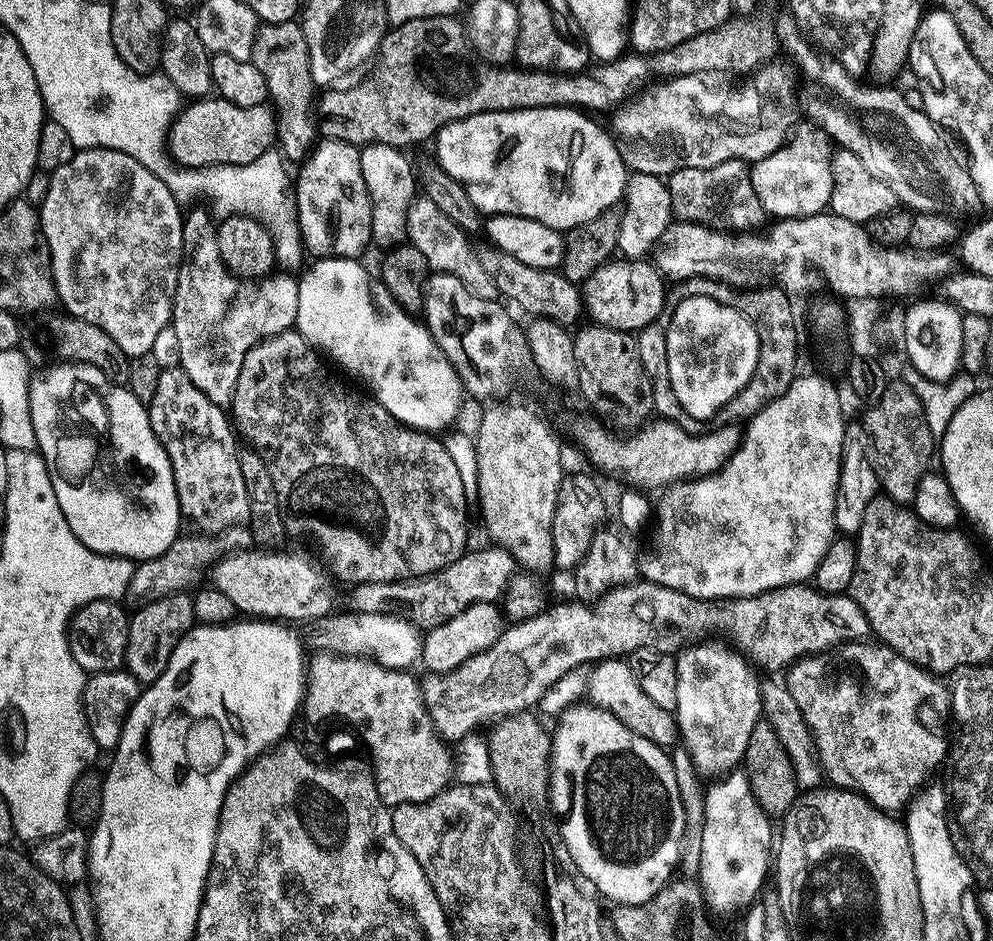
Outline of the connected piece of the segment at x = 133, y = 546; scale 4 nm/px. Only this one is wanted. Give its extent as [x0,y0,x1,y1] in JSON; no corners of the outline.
[28,362,182,562]

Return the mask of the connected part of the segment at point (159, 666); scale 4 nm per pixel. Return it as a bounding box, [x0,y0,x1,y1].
[124,591,196,685]

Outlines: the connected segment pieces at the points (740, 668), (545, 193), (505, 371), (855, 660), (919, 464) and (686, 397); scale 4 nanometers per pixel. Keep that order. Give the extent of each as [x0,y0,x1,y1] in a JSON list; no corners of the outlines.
[[674,646,761,778],[434,108,629,230],[423,272,534,400],[786,640,950,814],[862,379,934,506],[667,296,758,422]]

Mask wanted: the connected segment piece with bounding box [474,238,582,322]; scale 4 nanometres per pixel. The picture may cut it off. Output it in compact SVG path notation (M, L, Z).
M480 238L480 241L477 239L474 247L478 262L482 262L486 274L494 278L497 293L505 301L513 300L518 307L525 308L533 317L549 317L553 320L569 322L568 320L578 319L580 312L582 316L581 291L559 271L526 266L526 262L518 262L518 258L510 258L510 254L498 250L484 238Z

